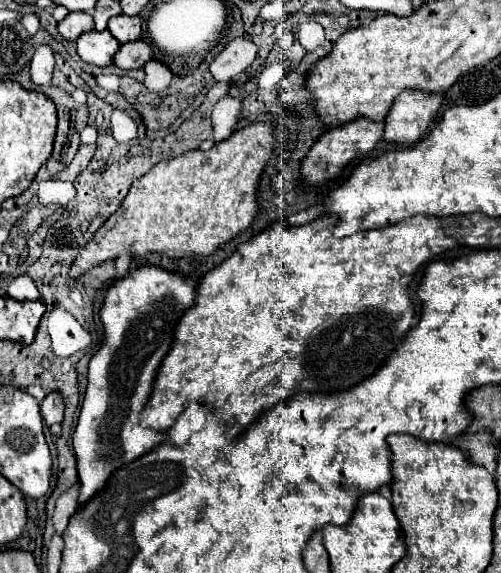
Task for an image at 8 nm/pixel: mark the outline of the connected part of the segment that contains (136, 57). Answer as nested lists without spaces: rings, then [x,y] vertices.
[[[135,40],[135,42],[127,42],[123,44],[113,62],[119,66],[119,68],[125,68],[125,70],[133,70],[133,68],[141,68],[147,60],[153,58],[153,48],[151,44],[143,42],[143,40]]]

